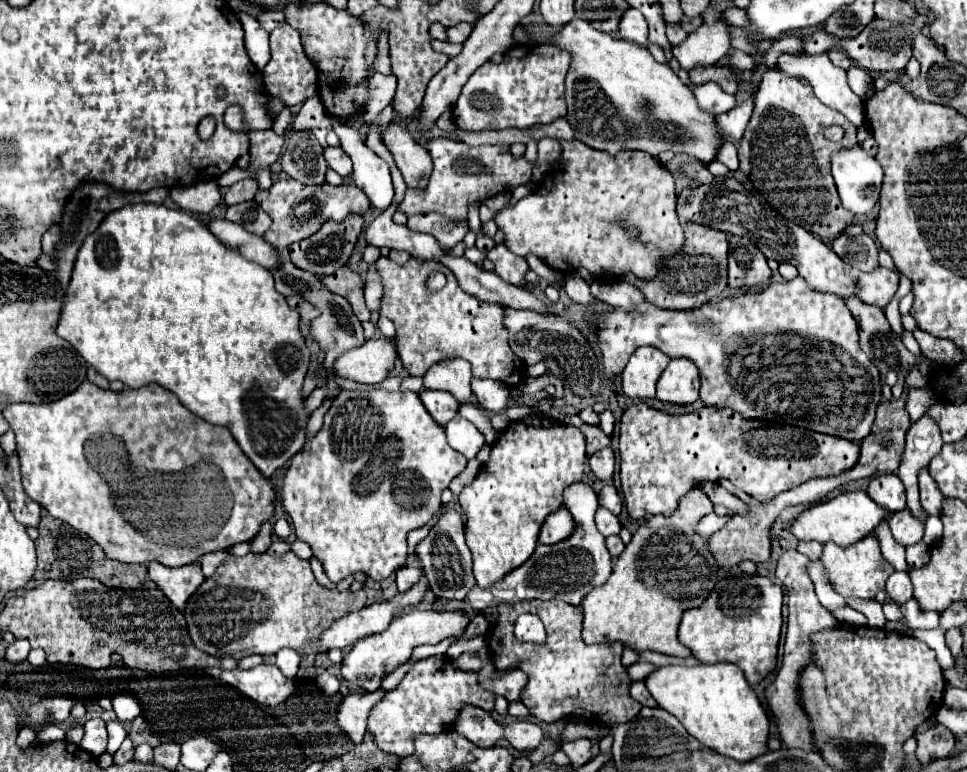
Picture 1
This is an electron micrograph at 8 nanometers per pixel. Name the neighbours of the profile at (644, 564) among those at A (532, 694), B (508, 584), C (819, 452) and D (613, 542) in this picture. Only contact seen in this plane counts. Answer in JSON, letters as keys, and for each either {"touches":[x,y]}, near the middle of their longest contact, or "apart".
{"A":{"touches":[595,643]},"B":{"touches":[599,585]},"C":{"touches":[675,509]},"D":{"touches":[620,554]}}

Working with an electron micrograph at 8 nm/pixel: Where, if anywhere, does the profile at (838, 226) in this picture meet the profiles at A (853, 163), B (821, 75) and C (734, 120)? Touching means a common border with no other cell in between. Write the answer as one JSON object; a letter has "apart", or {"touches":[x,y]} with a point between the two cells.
{"A":{"touches":[834,180]},"B":{"touches":[816,95]},"C":{"touches":[748,120]}}

